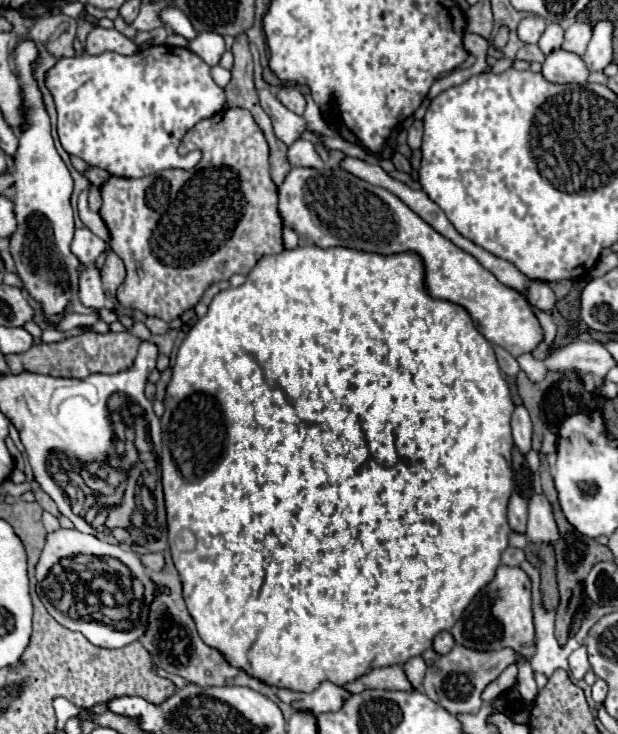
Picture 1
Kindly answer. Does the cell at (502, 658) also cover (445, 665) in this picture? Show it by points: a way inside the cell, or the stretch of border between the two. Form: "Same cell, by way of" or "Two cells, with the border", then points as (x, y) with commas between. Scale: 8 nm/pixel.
Same cell, by way of (473, 667)

